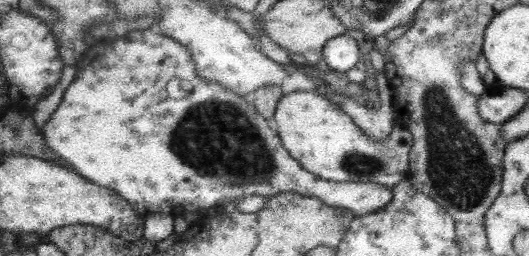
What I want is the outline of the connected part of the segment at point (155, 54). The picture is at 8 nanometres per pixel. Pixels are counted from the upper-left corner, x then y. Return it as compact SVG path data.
M154 29L134 30L128 32L125 36L116 38L114 43L106 43L102 47L94 45L92 47L92 61L90 65L80 65L84 71L82 75L78 75L78 79L69 85L64 93L64 101L59 104L60 109L56 109L56 113L50 116L49 120L44 124L42 129L43 136L48 145L52 147L54 153L58 153L60 157L68 159L68 163L84 177L88 177L90 181L94 181L96 185L104 185L110 187L114 191L118 191L123 199L128 200L142 215L147 217L154 213L166 213L172 216L184 215L184 213L200 212L214 205L223 205L226 210L233 210L234 204L244 196L276 196L283 192L293 192L304 196L318 198L324 205L336 208L342 208L350 212L354 216L368 215L382 209L386 204L392 201L391 188L385 185L375 184L372 182L335 182L320 179L313 173L308 173L303 166L292 158L290 154L283 148L278 134L270 129L266 124L266 118L263 118L255 106L249 102L249 98L234 93L228 88L216 83L216 81L207 80L200 77L197 72L197 64L195 58L192 57L191 51L175 38L168 37L167 34L160 33Z

